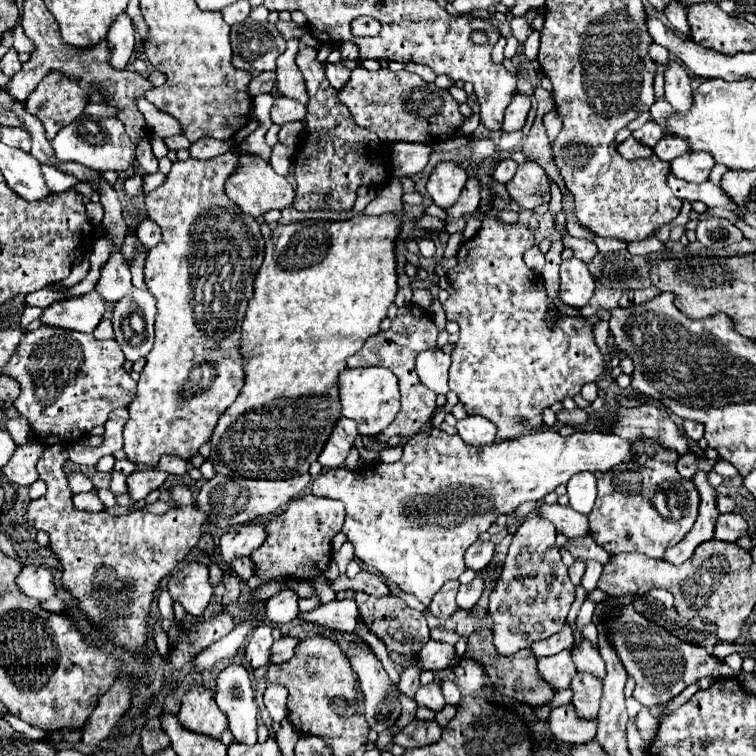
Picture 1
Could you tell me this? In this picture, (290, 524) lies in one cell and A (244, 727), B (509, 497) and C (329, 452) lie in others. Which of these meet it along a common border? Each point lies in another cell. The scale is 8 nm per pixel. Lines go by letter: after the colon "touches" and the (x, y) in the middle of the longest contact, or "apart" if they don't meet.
A: apart
B: touches (333, 499)
C: apart

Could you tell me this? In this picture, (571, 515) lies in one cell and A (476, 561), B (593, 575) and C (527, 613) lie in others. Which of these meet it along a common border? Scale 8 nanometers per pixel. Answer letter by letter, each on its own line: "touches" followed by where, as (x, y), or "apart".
A: apart
B: apart
C: touches (548, 521)

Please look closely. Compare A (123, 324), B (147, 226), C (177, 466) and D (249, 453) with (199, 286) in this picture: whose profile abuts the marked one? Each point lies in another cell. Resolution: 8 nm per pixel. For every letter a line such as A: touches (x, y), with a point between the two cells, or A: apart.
A: touches (154, 321)
B: touches (160, 232)
C: touches (171, 454)
D: touches (240, 342)

